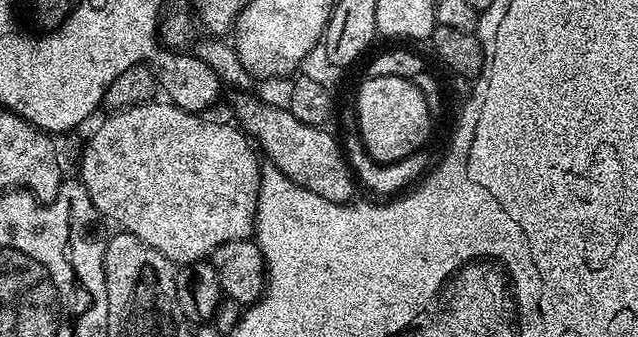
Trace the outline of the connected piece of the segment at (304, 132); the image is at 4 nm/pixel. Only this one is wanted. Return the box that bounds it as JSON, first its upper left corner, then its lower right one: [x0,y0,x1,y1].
[232,91,355,203]

